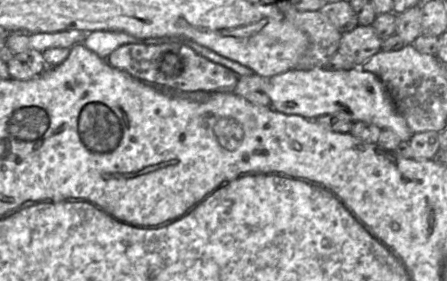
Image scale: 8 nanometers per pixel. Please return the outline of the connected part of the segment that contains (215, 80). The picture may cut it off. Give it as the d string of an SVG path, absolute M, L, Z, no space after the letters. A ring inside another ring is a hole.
M126 44L114 50L107 61L112 67L145 83L185 92L233 92L239 79L232 70L204 58L183 44Z

